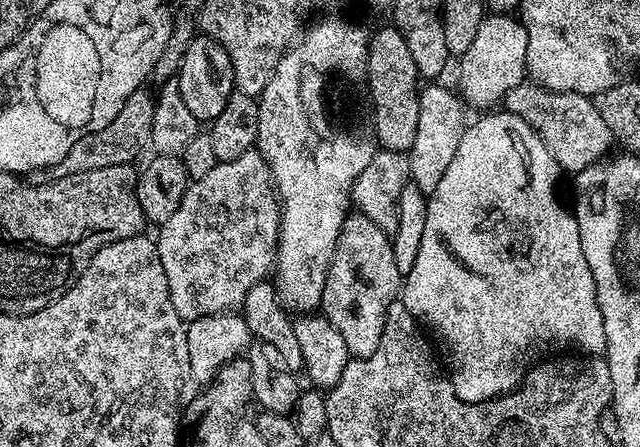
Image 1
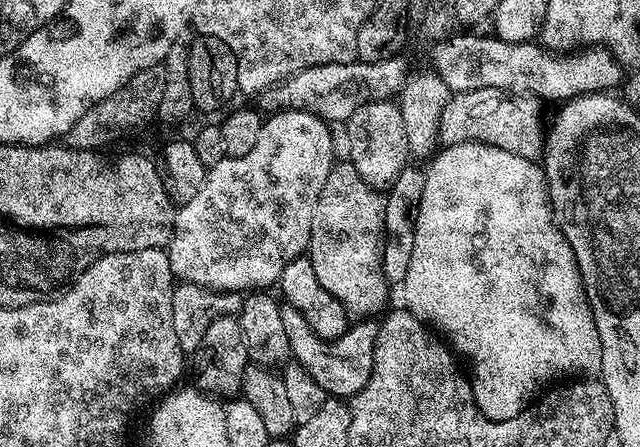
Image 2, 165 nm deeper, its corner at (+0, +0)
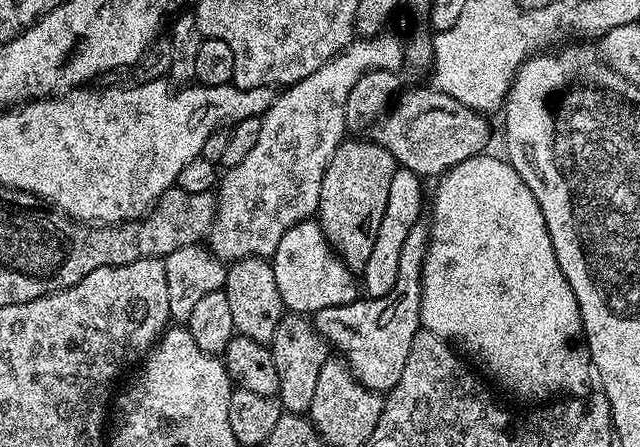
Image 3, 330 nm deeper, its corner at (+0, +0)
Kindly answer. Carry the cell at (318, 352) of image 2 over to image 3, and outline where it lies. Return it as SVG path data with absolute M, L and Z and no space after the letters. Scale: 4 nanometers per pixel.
M424 222L410 230L398 262L398 282L394 282L390 294L373 300L357 298L352 304L330 306L314 314L316 329L335 351L337 348L341 352L337 353L352 371L352 377L362 386L381 394L398 386L398 378L402 378L402 370L406 370L406 358L410 358L410 346L416 333L421 331L422 266L429 235L429 225Z

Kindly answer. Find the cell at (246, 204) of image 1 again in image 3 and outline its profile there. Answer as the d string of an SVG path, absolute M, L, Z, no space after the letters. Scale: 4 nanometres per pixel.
M392 30L382 31L377 36L353 38L339 56L330 58L330 62L318 66L314 74L302 78L297 84L287 85L277 95L270 110L262 117L262 131L258 133L258 143L254 150L250 150L250 154L246 154L238 166L227 169L219 177L218 191L215 193L216 217L206 237L212 255L225 262L241 260L247 256L271 258L278 250L278 242L282 242L282 234L286 234L290 226L319 213L322 178L326 174L328 160L336 147L346 139L344 111L346 98L354 88L354 82L358 82L358 78L370 70L399 73L400 67L403 69L406 64L404 46L405 41L399 40Z

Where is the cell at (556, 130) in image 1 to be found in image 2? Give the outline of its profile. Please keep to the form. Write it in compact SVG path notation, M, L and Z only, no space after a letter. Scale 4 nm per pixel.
M501 88L470 90L449 95L446 110L440 119L440 137L445 145L479 140L494 144L536 162L546 151L546 130L540 117L541 101L531 94L503 92Z

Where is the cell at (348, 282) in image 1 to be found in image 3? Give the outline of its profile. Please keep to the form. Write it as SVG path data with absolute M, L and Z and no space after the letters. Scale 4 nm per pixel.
M348 138L336 147L334 154L328 160L320 195L318 213L320 228L326 234L332 249L342 258L345 266L353 270L364 269L367 260L370 259L370 250L374 250L374 238L378 234L379 224L382 223L382 214L386 214L386 197L390 195L390 178L394 178L398 167L392 151L371 139L368 140Z

